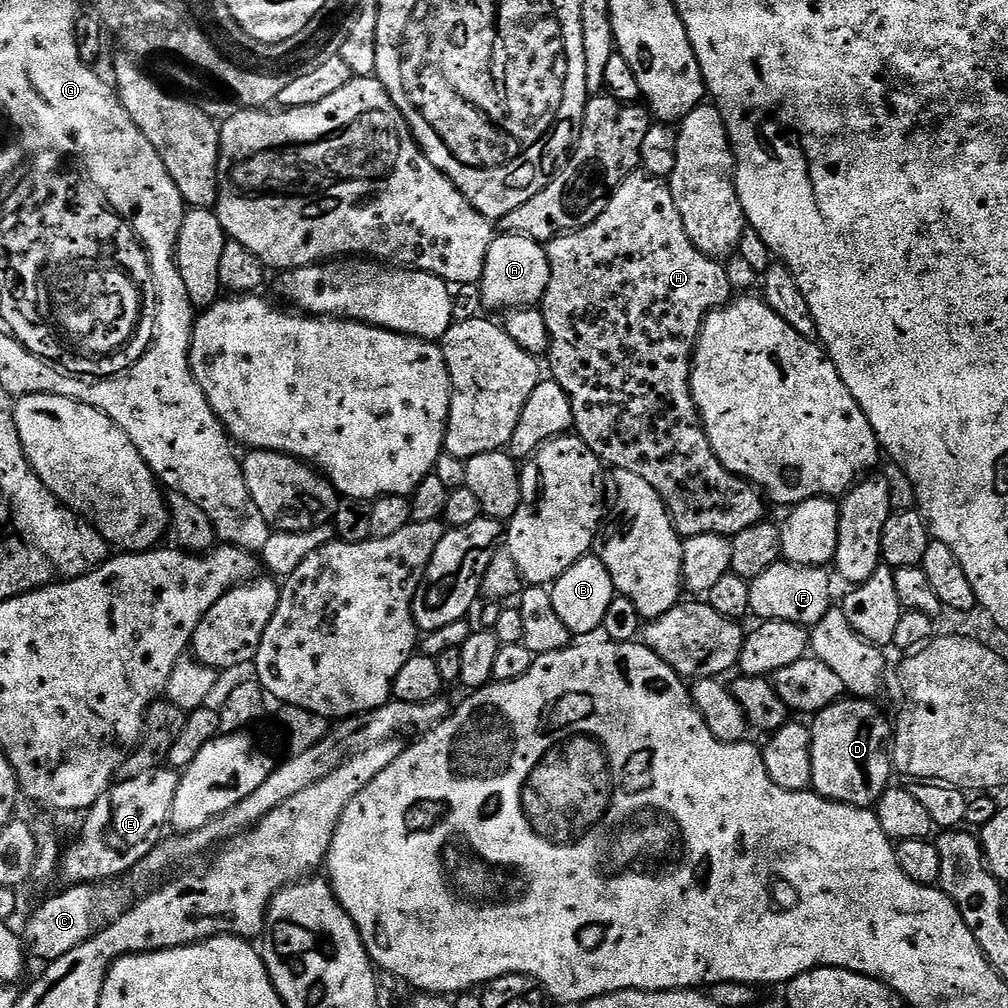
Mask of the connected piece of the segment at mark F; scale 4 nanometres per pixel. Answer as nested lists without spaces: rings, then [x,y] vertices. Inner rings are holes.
[[[787,562],[770,566],[750,582],[750,612],[757,621],[777,620],[811,626],[819,622],[834,607],[832,580],[827,567],[811,568]]]

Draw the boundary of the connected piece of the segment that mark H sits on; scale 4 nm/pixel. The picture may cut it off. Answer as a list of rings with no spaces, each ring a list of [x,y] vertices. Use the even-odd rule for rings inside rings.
[[[643,170],[632,172],[620,183],[606,210],[602,210],[602,214],[598,214],[598,218],[594,218],[590,226],[577,228],[574,232],[565,232],[555,240],[547,241],[546,247],[550,262],[550,282],[542,301],[542,311],[546,318],[546,330],[552,339],[548,343],[546,364],[548,360],[549,366],[552,367],[551,379],[556,380],[558,386],[562,386],[562,390],[566,390],[570,398],[575,435],[579,436],[582,442],[586,442],[586,446],[590,446],[590,450],[594,450],[594,454],[609,469],[630,470],[630,474],[646,478],[646,482],[654,486],[654,490],[668,508],[673,525],[681,537],[701,536],[713,532],[731,538],[746,530],[746,526],[761,523],[765,519],[765,497],[755,484],[749,484],[747,480],[734,475],[718,462],[706,438],[700,422],[700,412],[692,397],[692,357],[696,351],[696,342],[700,339],[700,328],[714,309],[724,307],[733,299],[734,290],[730,286],[730,278],[726,278],[724,264],[719,259],[702,254],[702,250],[698,250],[694,242],[690,242],[690,234],[686,234],[682,226],[682,214],[678,214],[678,206],[674,202],[671,183]]]

